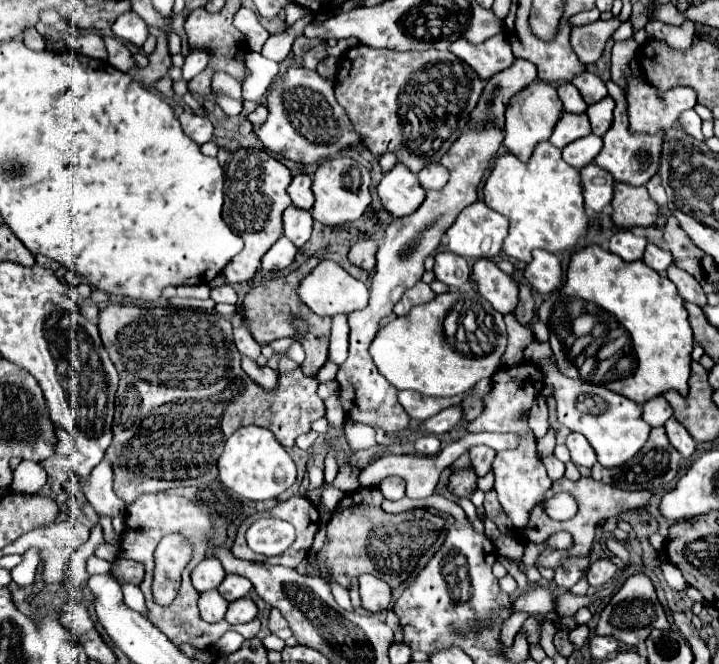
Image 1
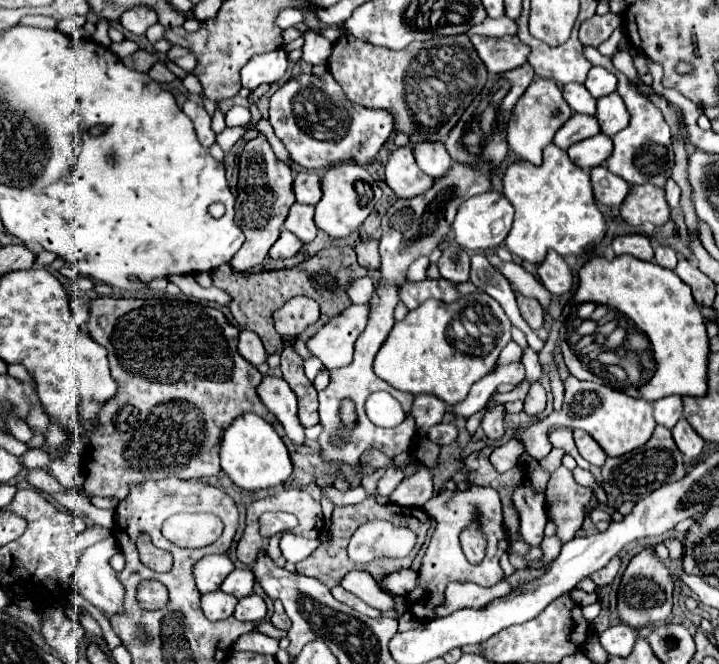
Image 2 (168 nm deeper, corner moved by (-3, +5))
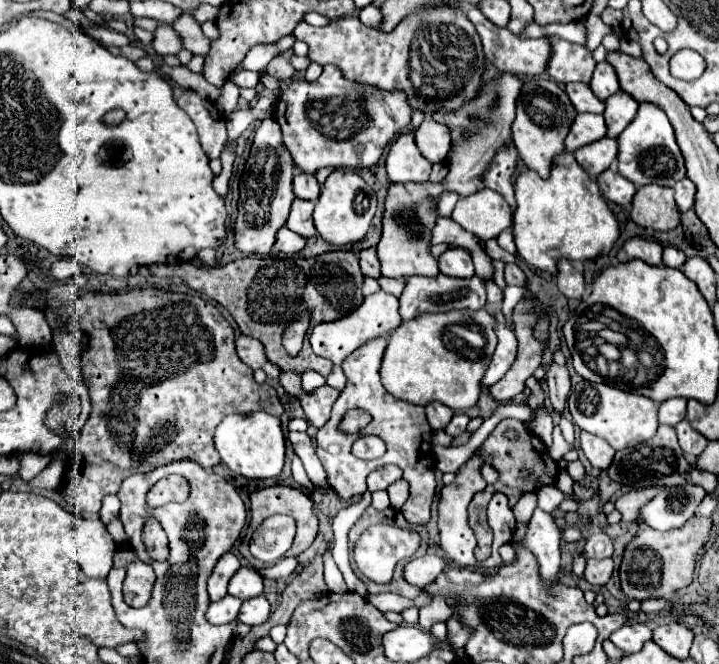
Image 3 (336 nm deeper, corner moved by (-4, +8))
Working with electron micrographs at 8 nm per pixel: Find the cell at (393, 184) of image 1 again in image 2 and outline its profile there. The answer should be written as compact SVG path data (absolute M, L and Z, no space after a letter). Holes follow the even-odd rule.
M402 146L392 150L388 164L386 164L386 184L394 190L398 198L412 198L418 194L424 194L428 188L432 188L434 178L426 176L414 156L410 146Z

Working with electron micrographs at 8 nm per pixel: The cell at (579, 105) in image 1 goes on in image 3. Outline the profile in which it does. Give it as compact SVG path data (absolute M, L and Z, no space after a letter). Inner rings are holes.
M567 83L567 95L579 113L603 113L605 103L597 99L587 83Z

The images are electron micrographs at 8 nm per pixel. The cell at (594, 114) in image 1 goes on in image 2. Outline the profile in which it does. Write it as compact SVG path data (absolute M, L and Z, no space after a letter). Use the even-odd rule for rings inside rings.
M612 92L612 94L598 100L596 118L600 122L602 134L606 134L606 136L618 134L630 122L630 114L628 114L626 104L618 92Z

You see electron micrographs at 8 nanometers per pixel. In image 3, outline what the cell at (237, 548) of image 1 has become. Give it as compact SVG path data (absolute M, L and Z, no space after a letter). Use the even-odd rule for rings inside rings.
M275 485L275 487L259 489L259 491L251 493L251 523L249 523L247 535L243 537L241 547L239 547L239 551L241 551L241 555L243 555L245 559L251 561L249 539L251 539L251 535L253 535L253 531L257 529L257 525L259 525L265 517L271 517L273 513L287 513L287 515L295 517L295 521L297 521L297 535L295 535L295 541L293 541L293 545L291 545L291 549L289 549L289 555L299 555L301 551L305 551L305 549L313 543L313 539L317 537L317 533L319 533L319 517L317 517L317 513L315 513L315 507L313 507L313 501L311 501L309 495L305 495L303 491L299 491L299 489L295 489L295 487L285 487L285 485Z

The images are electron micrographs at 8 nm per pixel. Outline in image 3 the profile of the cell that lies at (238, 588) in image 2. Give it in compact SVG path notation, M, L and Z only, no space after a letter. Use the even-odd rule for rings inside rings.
M241 567L229 581L229 593L239 599L251 599L263 593L263 577L255 569Z

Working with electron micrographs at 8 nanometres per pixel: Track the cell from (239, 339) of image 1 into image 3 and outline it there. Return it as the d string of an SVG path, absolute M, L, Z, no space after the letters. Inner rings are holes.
M239 335L235 339L235 345L237 345L237 355L239 359L249 365L251 369L259 369L267 363L267 357L265 357L265 349L263 349L263 343L255 337L247 337L247 335Z

